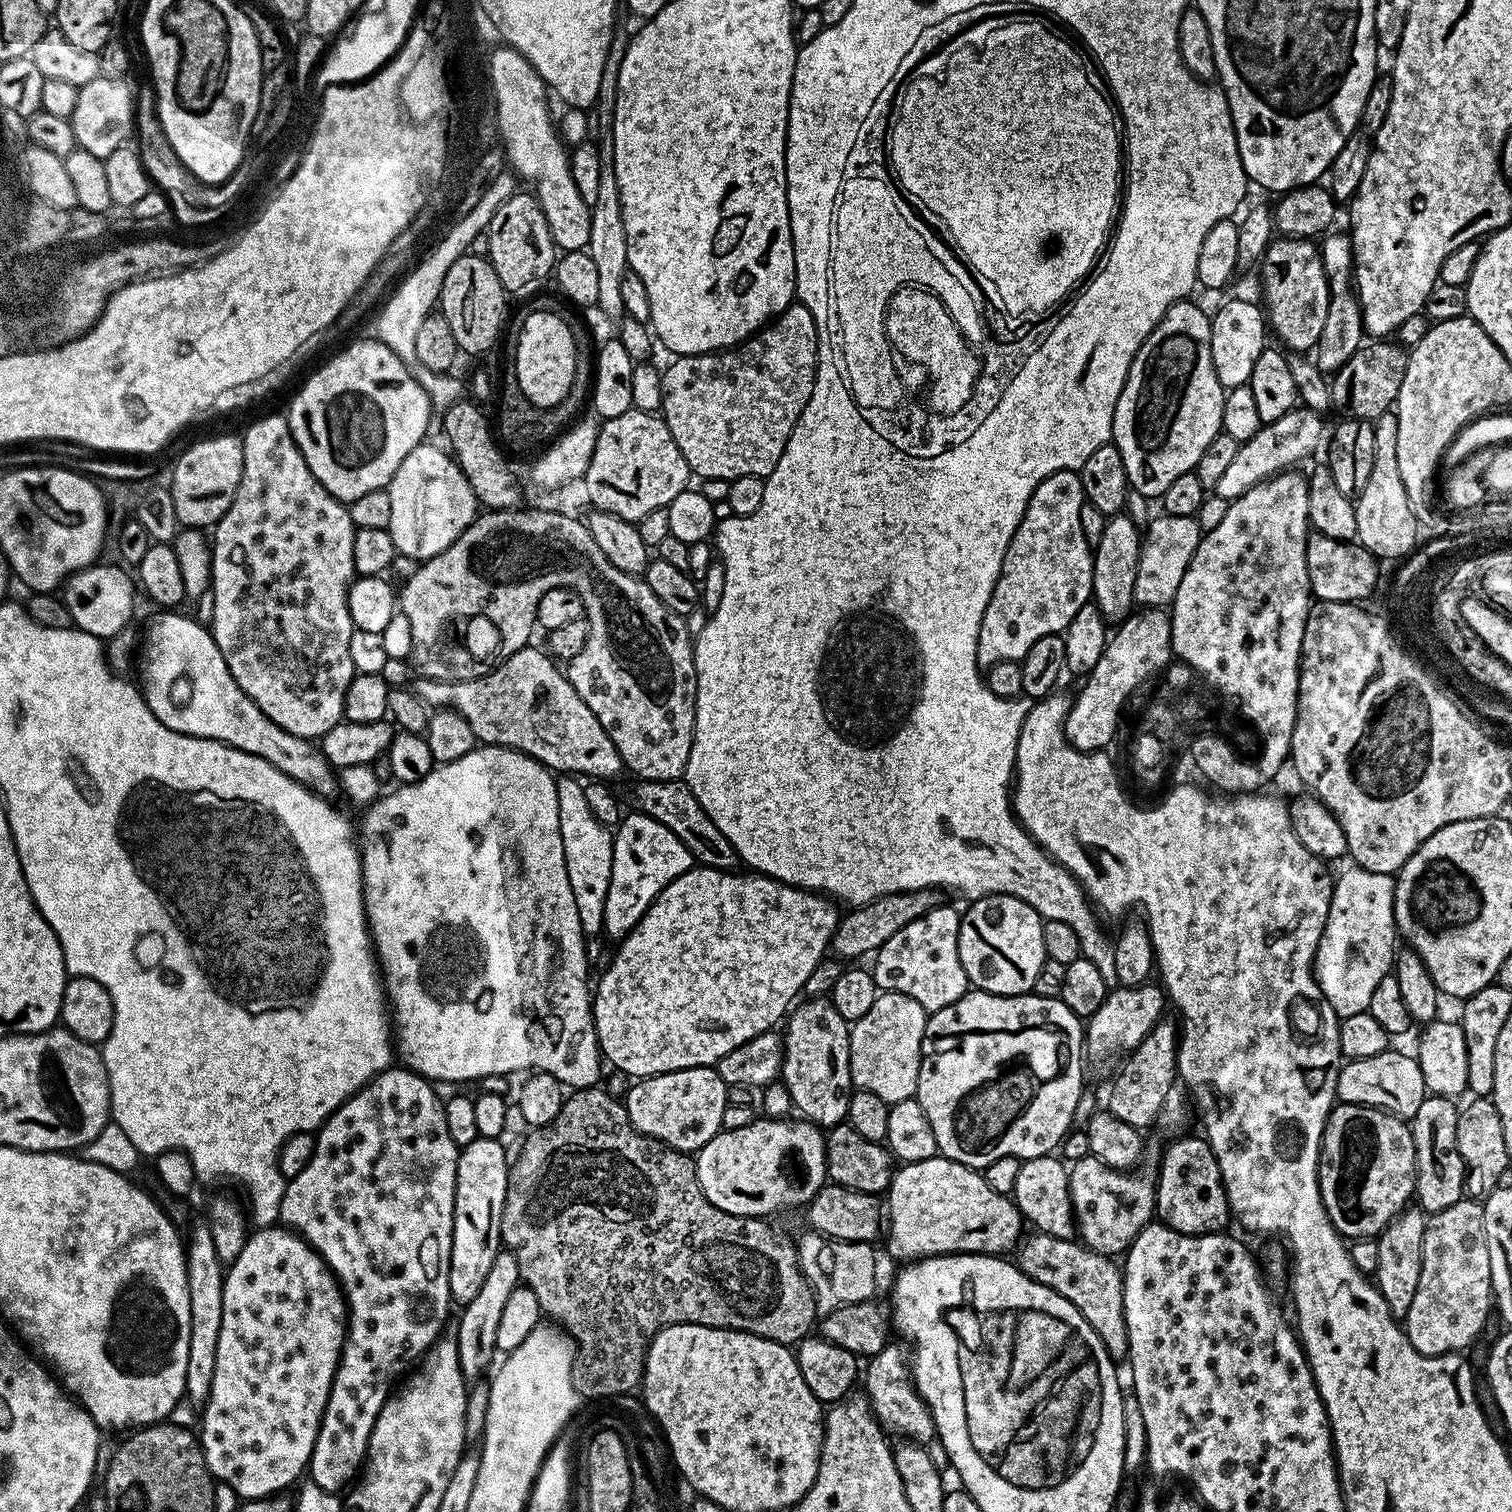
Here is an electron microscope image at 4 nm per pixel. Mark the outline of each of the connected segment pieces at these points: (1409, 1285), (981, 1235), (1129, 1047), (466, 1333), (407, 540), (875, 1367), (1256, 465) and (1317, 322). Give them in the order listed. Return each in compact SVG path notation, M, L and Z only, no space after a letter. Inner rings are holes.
M1409 1206L1381 1230L1376 1245L1378 1262L1374 1273L1376 1289L1386 1298L1390 1314L1397 1318L1408 1315L1410 1305L1414 1303L1414 1293L1418 1291L1418 1277L1422 1275L1422 1242L1426 1234L1428 1216L1423 1208Z
M939 1154L926 1158L922 1162L914 1162L913 1164L901 1163L899 1167L893 1171L892 1180L888 1183L886 1193L886 1240L888 1236L888 1252L894 1259L899 1262L911 1262L919 1260L925 1256L951 1256L958 1252L975 1252L977 1254L1004 1254L1007 1248L1015 1249L1021 1243L1022 1231L1020 1227L1025 1227L1026 1221L1020 1215L1020 1211L1016 1208L1016 1201L1011 1195L994 1190L984 1180L983 1175L977 1169L968 1168L964 1164L954 1162L950 1158Z
M1149 982L1137 988L1113 987L1094 1015L1086 1020L1086 1052L1096 1060L1112 1060L1130 1054L1142 1038L1165 1015L1166 993L1159 983Z
M501 1250L494 1258L494 1266L490 1266L490 1274L486 1274L486 1282L482 1282L482 1290L478 1290L475 1298L470 1298L468 1304L463 1305L460 1325L454 1331L454 1339L458 1346L458 1362L465 1381L473 1382L485 1375L492 1356L497 1355L496 1339L498 1338L498 1322L502 1309L506 1306L510 1294L521 1283L518 1262L512 1253Z
M425 442L410 450L387 487L390 494L388 533L394 538L397 553L419 562L442 554L478 515L478 501L470 482L466 482L455 459L441 448Z
M895 1342L885 1344L877 1356L867 1361L868 1369L862 1372L862 1388L872 1404L872 1414L885 1433L897 1432L900 1438L907 1438L917 1444L927 1445L936 1435L936 1423L926 1402L916 1392L912 1383L910 1360ZM864 1380L864 1384L863 1384Z
M1297 406L1287 412L1280 419L1270 424L1263 425L1258 434L1252 439L1241 443L1237 454L1234 454L1232 465L1222 474L1221 481L1214 489L1215 495L1226 498L1228 501L1236 500L1246 490L1252 489L1261 481L1279 472L1300 466L1304 459L1321 444L1326 436L1321 413L1311 412L1309 408Z
M1308 238L1273 239L1264 252L1259 272L1264 283L1266 320L1271 331L1272 328L1276 331L1277 338L1281 340L1279 343L1294 352L1307 353L1315 349L1325 325L1329 298L1321 249Z

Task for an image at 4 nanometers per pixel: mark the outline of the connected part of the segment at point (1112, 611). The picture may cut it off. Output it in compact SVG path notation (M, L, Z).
M1128 514L1111 517L1106 530L1102 530L1102 542L1098 542L1092 557L1092 594L1105 621L1126 620L1133 611L1135 574L1139 566L1141 541L1141 529L1136 529L1135 522Z

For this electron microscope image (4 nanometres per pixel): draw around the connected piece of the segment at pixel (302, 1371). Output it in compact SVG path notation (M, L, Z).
M269 1226L266 1228L256 1228L255 1231L249 1235L248 1240L242 1246L242 1254L238 1254L238 1258L234 1258L234 1262L227 1265L224 1273L224 1289L222 1290L222 1330L218 1330L218 1358L214 1361L214 1382L210 1382L210 1394L208 1395L208 1401L204 1404L202 1409L202 1415L204 1417L200 1420L200 1428L198 1427L198 1439L200 1441L200 1448L204 1451L204 1457L206 1458L206 1466L212 1471L213 1477L219 1483L226 1486L234 1486L236 1495L240 1497L241 1501L245 1500L263 1500L269 1496L275 1496L283 1493L284 1488L288 1488L292 1483L295 1485L297 1481L305 1475L308 1467L308 1460L312 1457L312 1451L314 1450L314 1442L318 1438L318 1430L320 1429L320 1423L322 1422L322 1414L326 1410L326 1402L328 1401L328 1395L330 1394L330 1386L334 1382L334 1374L336 1373L336 1363L340 1360L342 1354L342 1346L344 1345L344 1333L348 1330L348 1303L344 1300L344 1291L340 1288L340 1281L336 1279L334 1273L328 1269L328 1264L323 1260L320 1255L314 1251L313 1248L308 1245L308 1241L303 1236L289 1230L284 1226Z

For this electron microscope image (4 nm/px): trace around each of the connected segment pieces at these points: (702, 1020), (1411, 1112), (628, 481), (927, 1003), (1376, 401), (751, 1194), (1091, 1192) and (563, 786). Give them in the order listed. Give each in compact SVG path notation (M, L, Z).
M693 866L684 872L678 878L674 878L674 882L670 882L658 894L658 898L654 898L654 902L646 910L646 914L642 914L642 918L634 926L634 930L630 930L630 934L619 941L616 953L612 956L612 961L608 964L608 969L600 976L600 981L595 981L594 995L592 998L592 1021L596 1024L596 1040L600 1044L600 1050L605 1061L608 1060L620 1072L625 1072L631 1078L643 1078L645 1076L657 1076L663 1072L673 1072L674 1070L682 1070L683 1068L702 1068L705 1066L719 1065L720 1059L726 1054L730 1054L730 1050L734 1050L738 1046L742 1046L746 1042L750 1042L750 1038L754 1038L763 1032L771 1032L777 1027L776 1023L785 1019L786 1013L793 1007L794 1001L803 993L806 978L810 978L810 974L814 974L814 970L820 965L821 960L825 959L826 953L829 951L832 935L836 929L836 921L838 919L837 905L833 903L829 897L823 894L808 891L807 888L795 888L792 884L783 884L780 880L774 880L770 876L763 874L748 874L752 876L739 876L739 871L725 870L722 868L705 868L703 866Z
M1389 1050L1382 1054L1374 1054L1374 1058L1362 1058L1361 1060L1349 1060L1341 1067L1336 1083L1336 1095L1345 1104L1367 1104L1369 1108L1382 1108L1393 1116L1411 1118L1418 1114L1418 1106L1422 1106L1426 1089L1420 1062L1415 1055Z
M632 407L626 414L618 414L618 418L610 418L599 425L594 454L590 458L582 487L588 491L588 500L595 511L609 512L618 518L639 522L646 518L646 514L667 508L674 498L678 498L678 494L686 491L689 487L688 476L690 469L686 458L682 458L682 450L678 450L678 442L674 442L663 415Z
M941 906L914 918L910 926L902 926L890 942L875 953L876 965L871 965L872 977L880 992L897 992L914 998L925 1013L931 1014L958 1002L969 991L966 970L962 970L962 958L958 954L958 930L961 913Z
M1372 342L1361 346L1353 357L1331 377L1332 403L1337 409L1348 408L1347 415L1357 420L1376 421L1395 405L1402 378L1406 378L1408 352L1396 342Z
M753 1118L738 1130L724 1128L695 1153L696 1173L702 1194L706 1194L706 1198L710 1198L718 1210L726 1210L726 1214L735 1216L768 1218L771 1212L780 1212L783 1208L796 1208L799 1204L800 1207L806 1206L826 1183L828 1167L824 1137L825 1133L817 1125L803 1118Z
M1089 1154L1075 1161L1068 1173L1068 1185L1072 1195L1072 1211L1078 1221L1078 1236L1085 1248L1109 1258L1119 1257L1127 1252L1132 1240L1147 1224L1153 1223L1156 1206L1156 1181L1149 1176L1132 1176L1131 1171L1111 1168Z
M561 775L556 782L556 793L558 826L562 834L566 874L570 878L570 890L574 890L574 906L578 906L578 918L582 922L584 933L599 933L604 926L604 893L612 881L613 833L590 814L581 781L575 775Z

